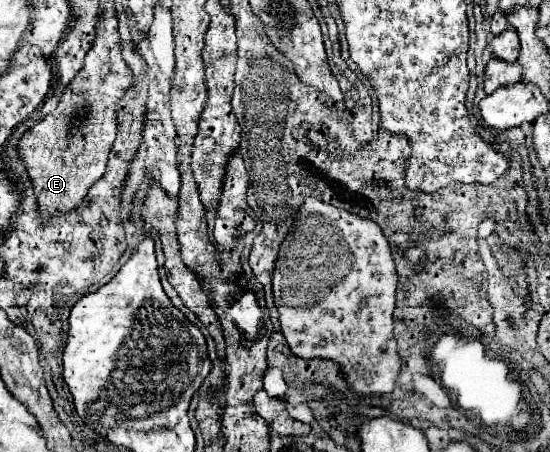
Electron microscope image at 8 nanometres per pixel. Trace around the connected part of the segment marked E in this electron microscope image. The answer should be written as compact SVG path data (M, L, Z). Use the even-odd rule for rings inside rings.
M108 23L108 27L96 25L96 41L86 55L82 71L66 87L54 113L38 121L34 127L30 127L20 139L20 157L32 177L32 185L38 197L42 219L48 219L54 213L64 213L78 207L82 197L88 193L90 185L104 173L110 145L116 139L116 127L118 127L116 105L130 87L132 87L132 69L122 57L122 41L120 41L118 27L114 27L114 23Z

